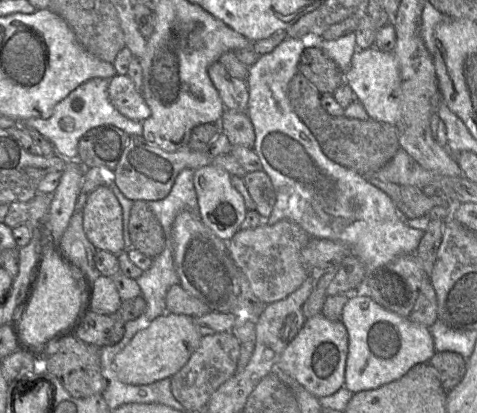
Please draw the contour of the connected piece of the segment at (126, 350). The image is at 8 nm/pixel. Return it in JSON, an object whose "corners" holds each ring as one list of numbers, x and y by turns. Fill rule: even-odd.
{"corners":[[166,312,155,318,148,327,138,331,115,356,117,377,130,385,148,385,171,378,188,362,199,347,202,336,193,317]]}

